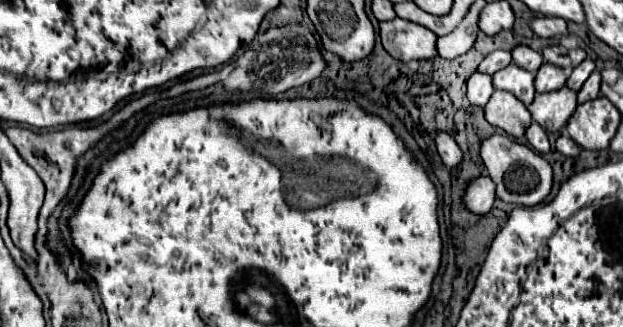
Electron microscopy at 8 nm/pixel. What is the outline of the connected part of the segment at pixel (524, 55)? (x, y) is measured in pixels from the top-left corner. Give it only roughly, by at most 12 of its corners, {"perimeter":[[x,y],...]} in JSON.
{"perimeter":[[528,45],[512,49],[518,67],[536,73],[544,59]]}

